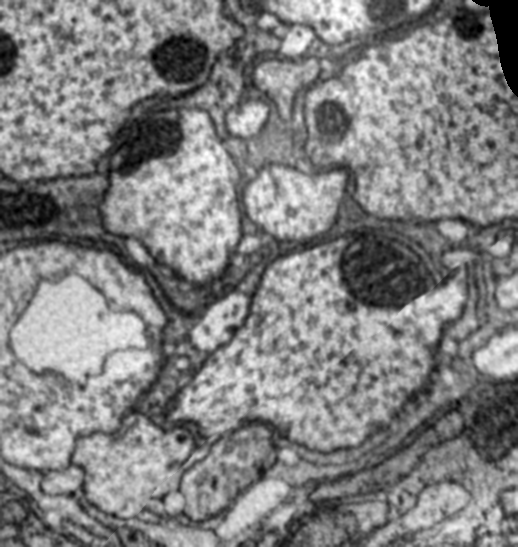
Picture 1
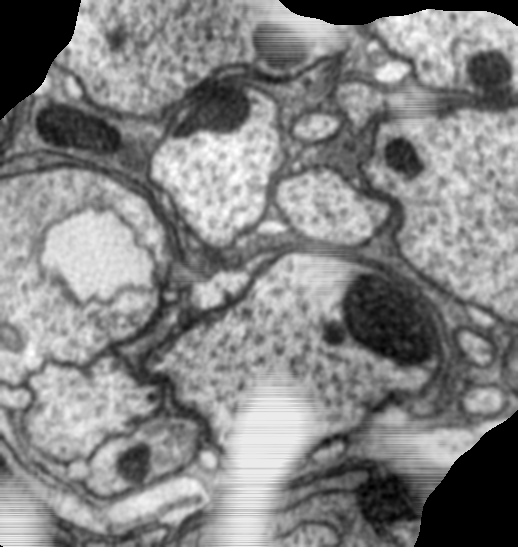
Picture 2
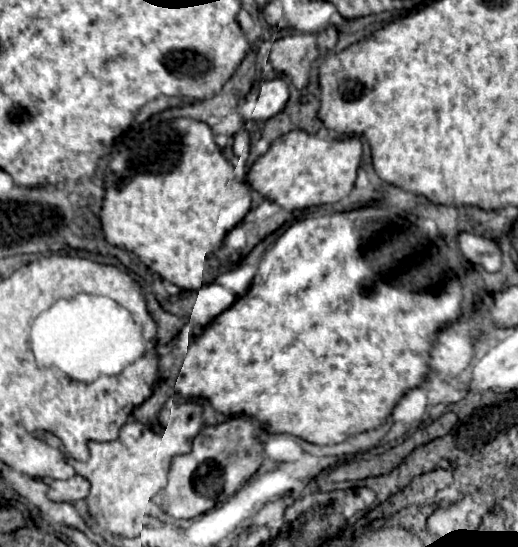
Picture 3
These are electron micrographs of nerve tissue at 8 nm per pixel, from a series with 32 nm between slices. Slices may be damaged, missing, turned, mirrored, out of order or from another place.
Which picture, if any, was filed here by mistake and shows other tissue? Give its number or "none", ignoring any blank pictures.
none

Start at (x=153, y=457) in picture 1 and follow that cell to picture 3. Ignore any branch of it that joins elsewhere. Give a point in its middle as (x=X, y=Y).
(x=127, y=481)

